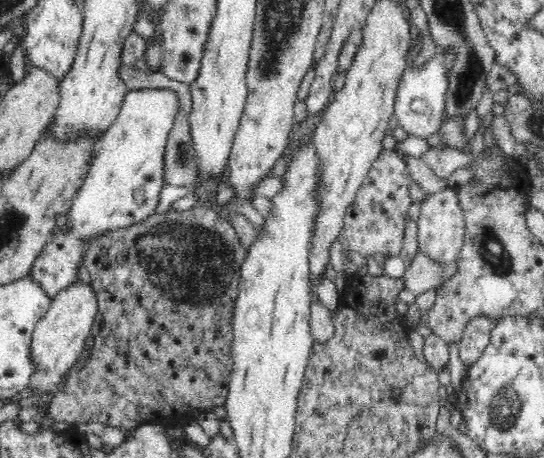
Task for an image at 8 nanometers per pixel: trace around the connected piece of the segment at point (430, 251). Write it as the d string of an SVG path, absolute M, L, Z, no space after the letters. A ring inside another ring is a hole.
M455 188L431 194L420 202L420 215L417 221L418 250L428 257L436 259L440 265L454 263L456 253L461 249L465 239L465 218L459 205L459 196Z

